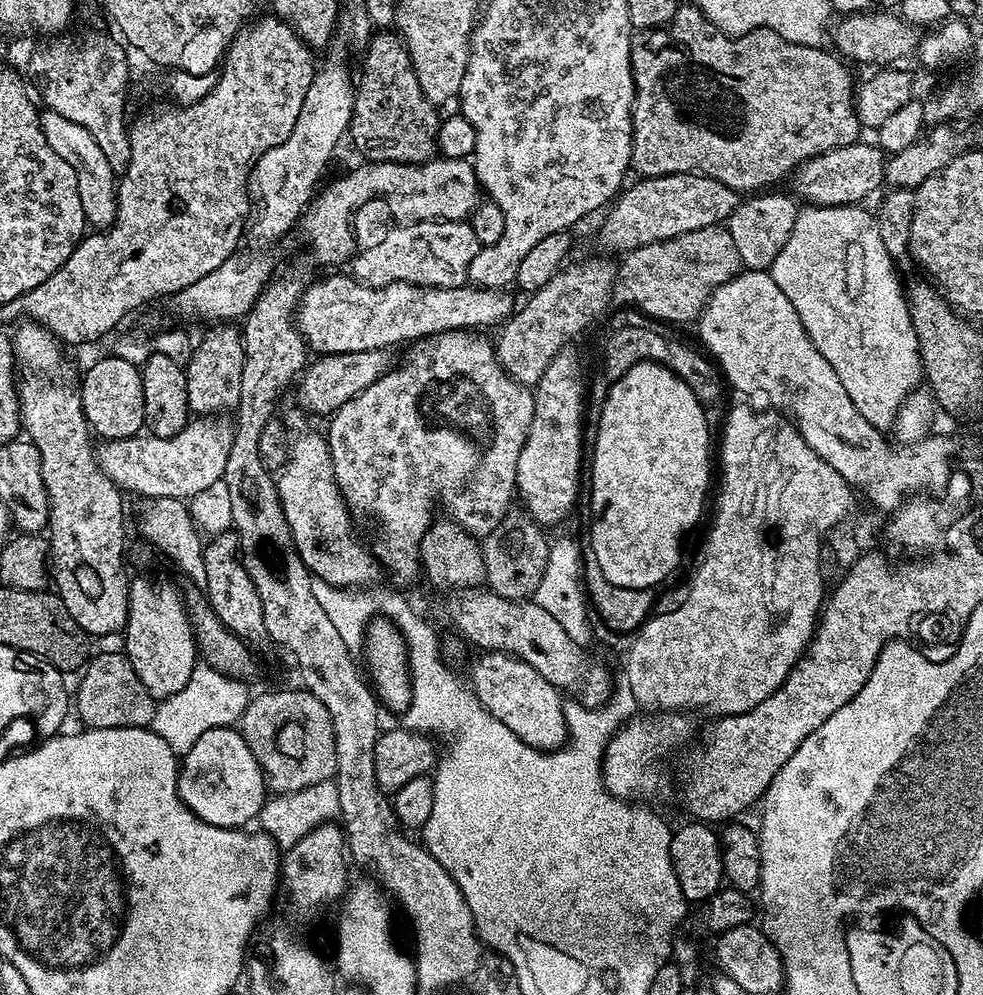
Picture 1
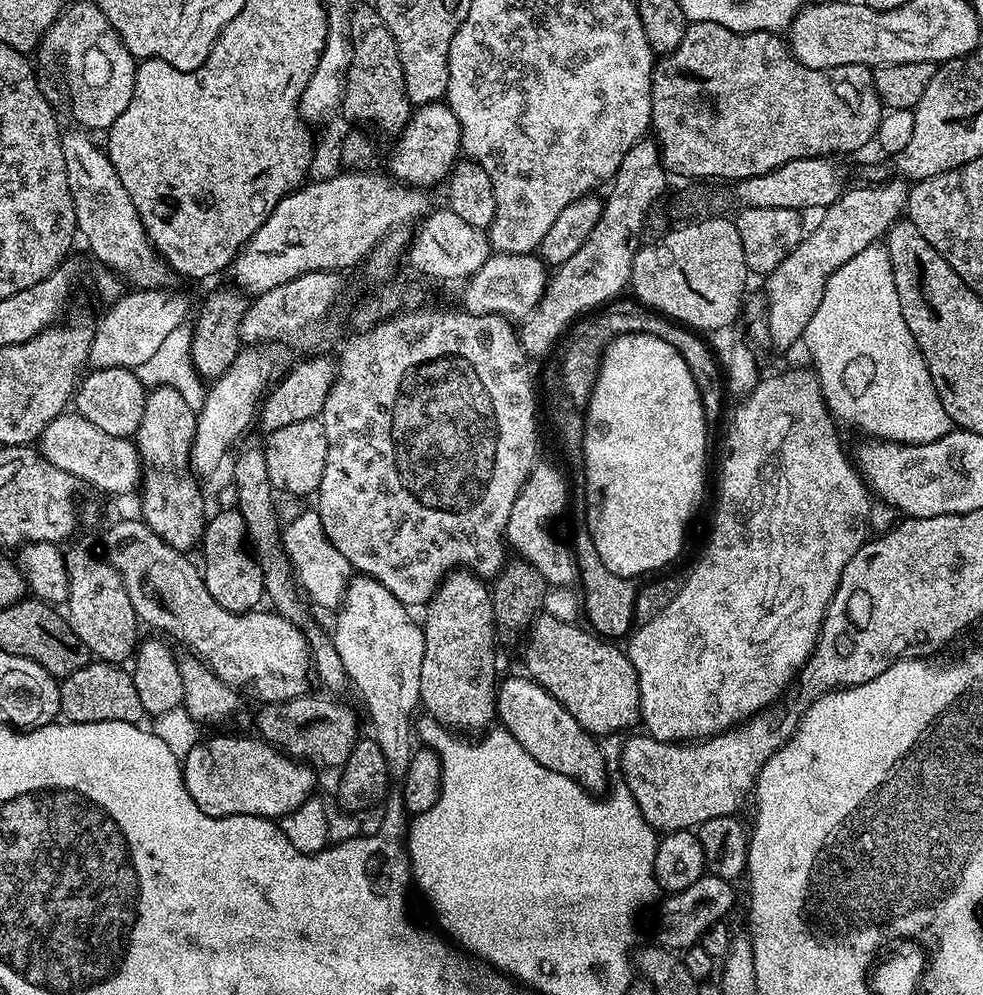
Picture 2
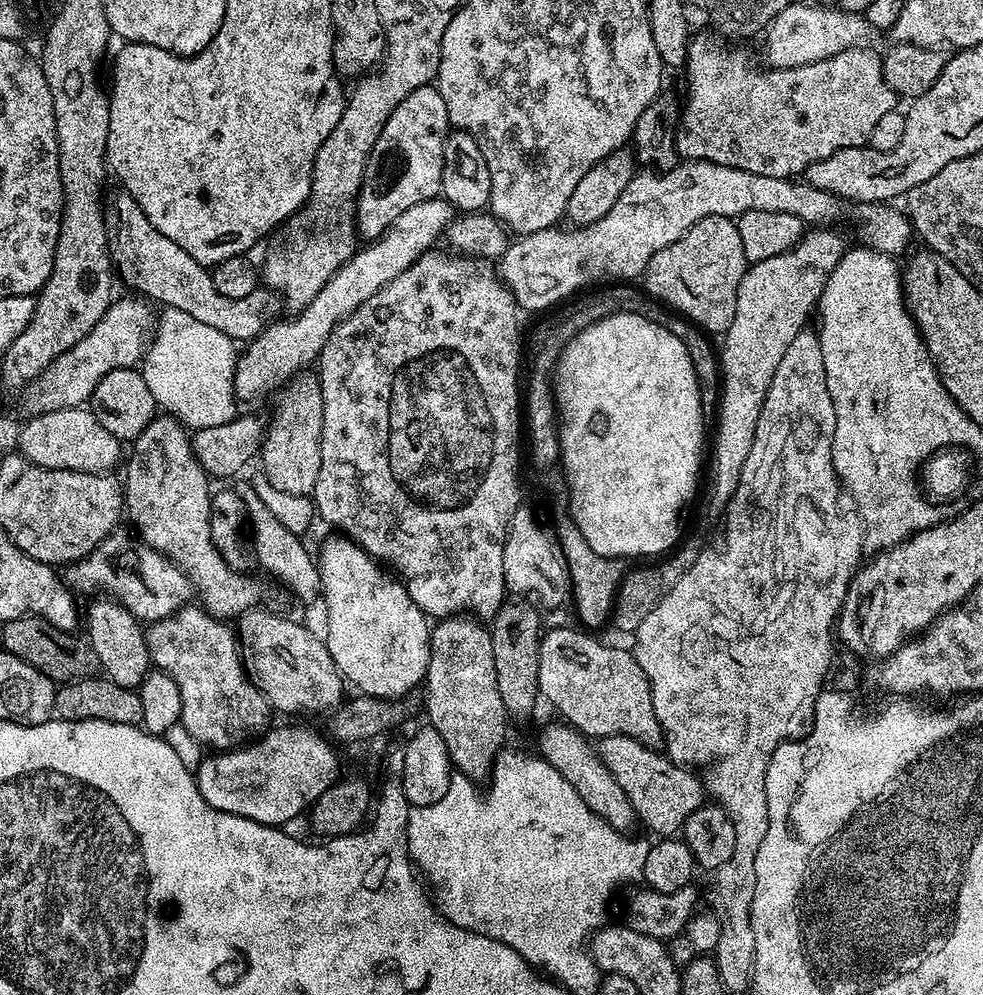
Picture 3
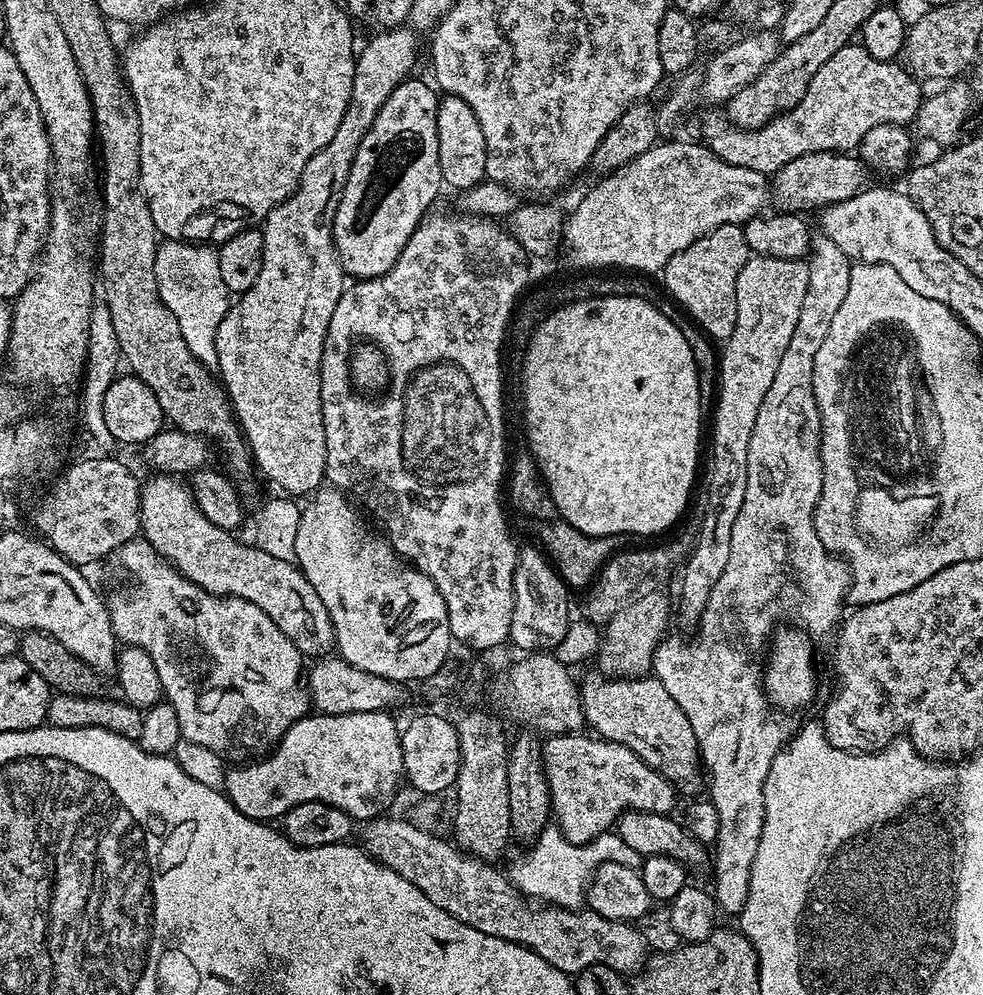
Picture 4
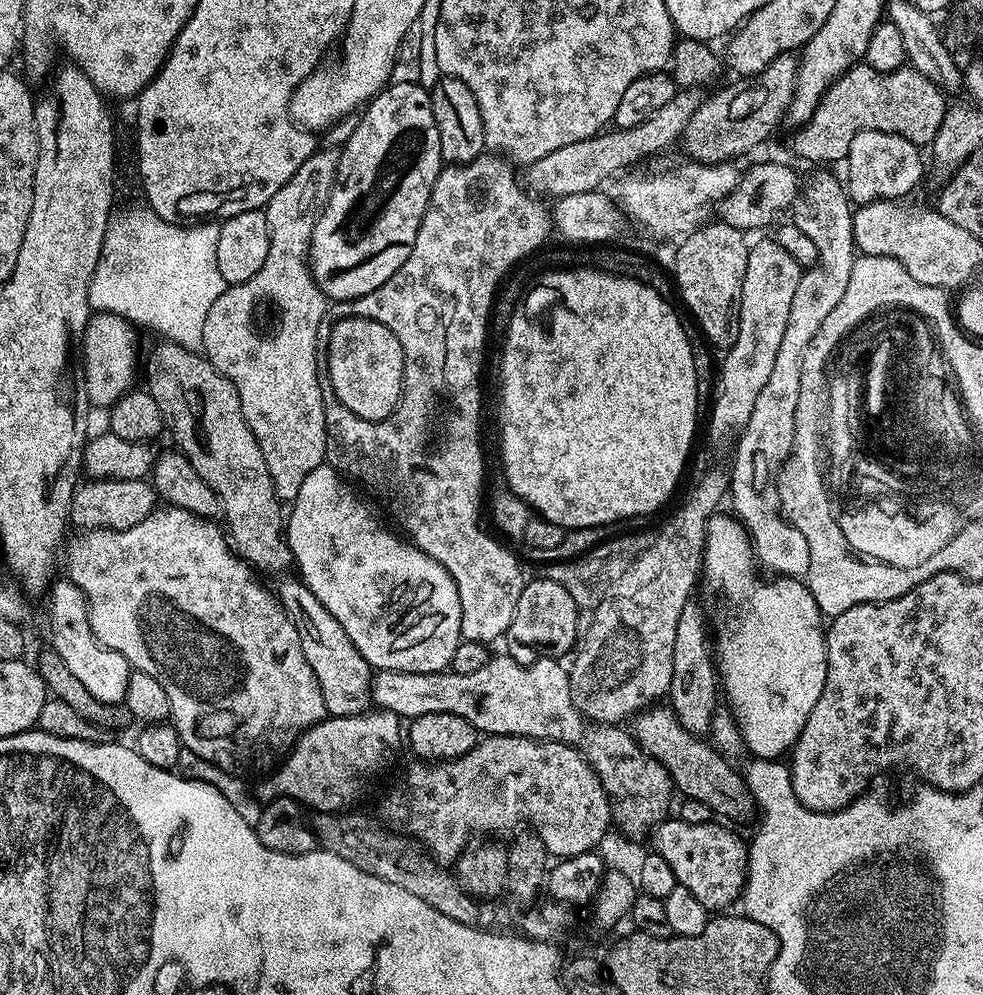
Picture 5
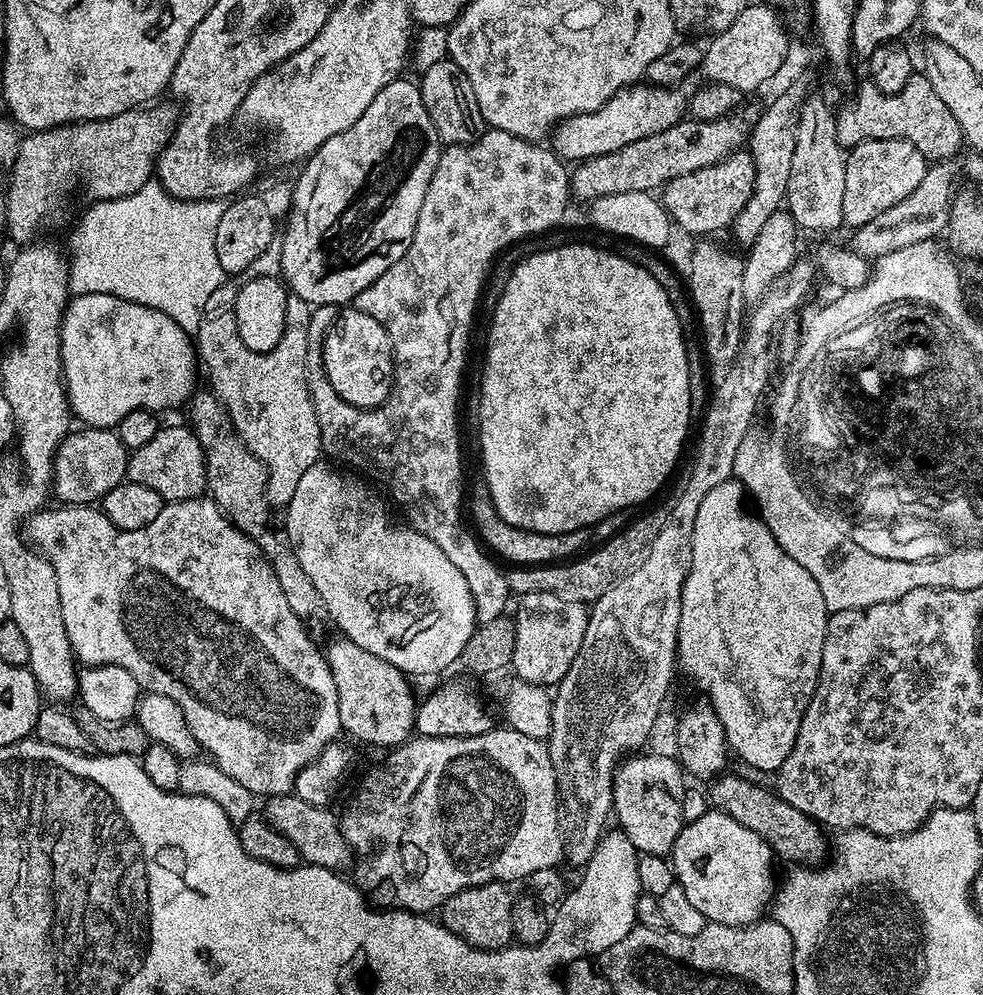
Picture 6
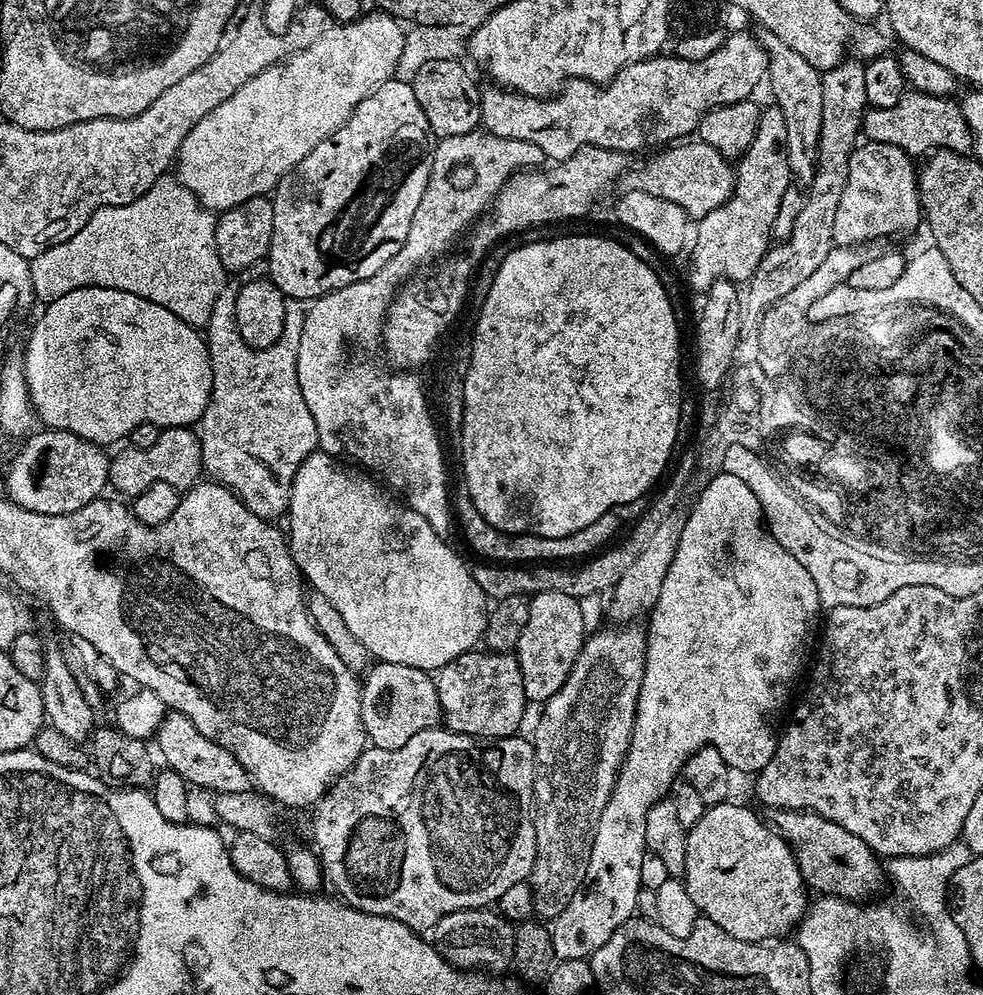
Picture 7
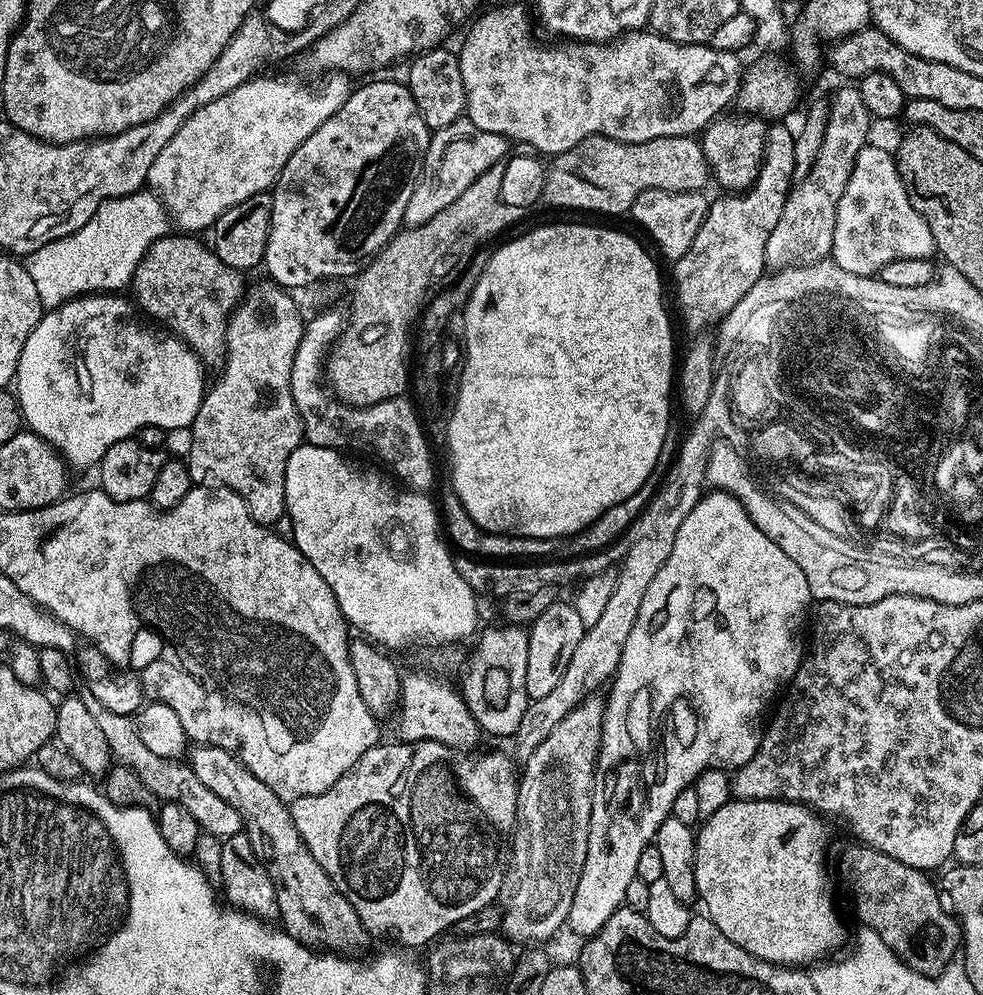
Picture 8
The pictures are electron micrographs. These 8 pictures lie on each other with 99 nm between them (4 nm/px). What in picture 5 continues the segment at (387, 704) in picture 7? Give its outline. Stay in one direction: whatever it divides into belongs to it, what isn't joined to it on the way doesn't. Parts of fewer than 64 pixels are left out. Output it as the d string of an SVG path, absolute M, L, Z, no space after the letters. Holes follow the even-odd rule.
M298 578L282 581L278 590L276 589L276 596L287 616L294 622L302 654L318 678L325 713L344 717L356 716L365 711L371 699L372 667L362 658L362 654L358 653L338 620Z

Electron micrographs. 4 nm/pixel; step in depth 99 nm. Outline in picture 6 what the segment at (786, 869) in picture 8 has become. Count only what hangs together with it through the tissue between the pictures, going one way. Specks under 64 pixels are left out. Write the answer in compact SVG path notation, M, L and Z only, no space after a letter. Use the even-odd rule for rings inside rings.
M710 810L702 818L689 820L678 834L672 847L670 863L676 883L686 890L686 899L703 914L705 921L726 926L746 926L754 924L769 911L774 900L774 883L772 884L772 860L774 853L754 830L746 830L730 814Z

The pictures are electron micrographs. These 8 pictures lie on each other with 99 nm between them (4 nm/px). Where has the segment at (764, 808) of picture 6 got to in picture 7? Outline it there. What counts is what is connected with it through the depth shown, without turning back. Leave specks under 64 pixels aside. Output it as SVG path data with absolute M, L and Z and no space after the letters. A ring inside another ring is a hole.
M774 808L767 813L767 823L776 829L776 833L790 846L798 862L805 885L820 896L837 896L843 900L868 902L880 892L880 883L886 880L882 860L873 852L858 834L830 822L813 812L799 812L789 808Z

